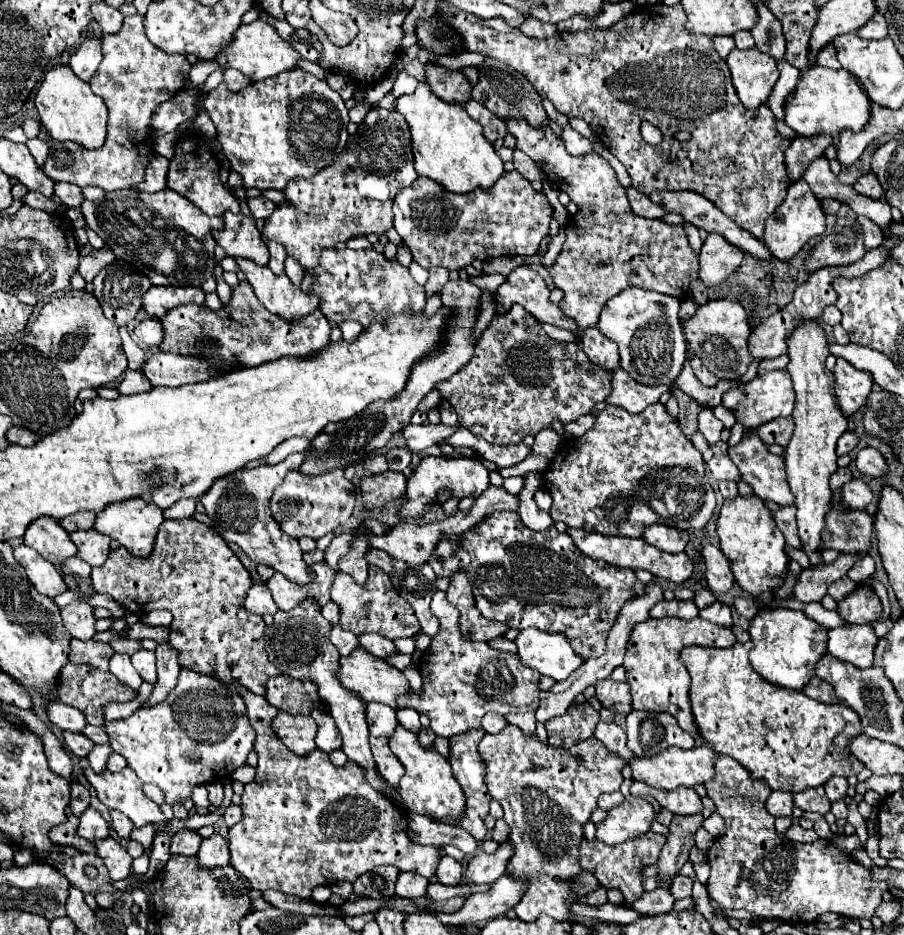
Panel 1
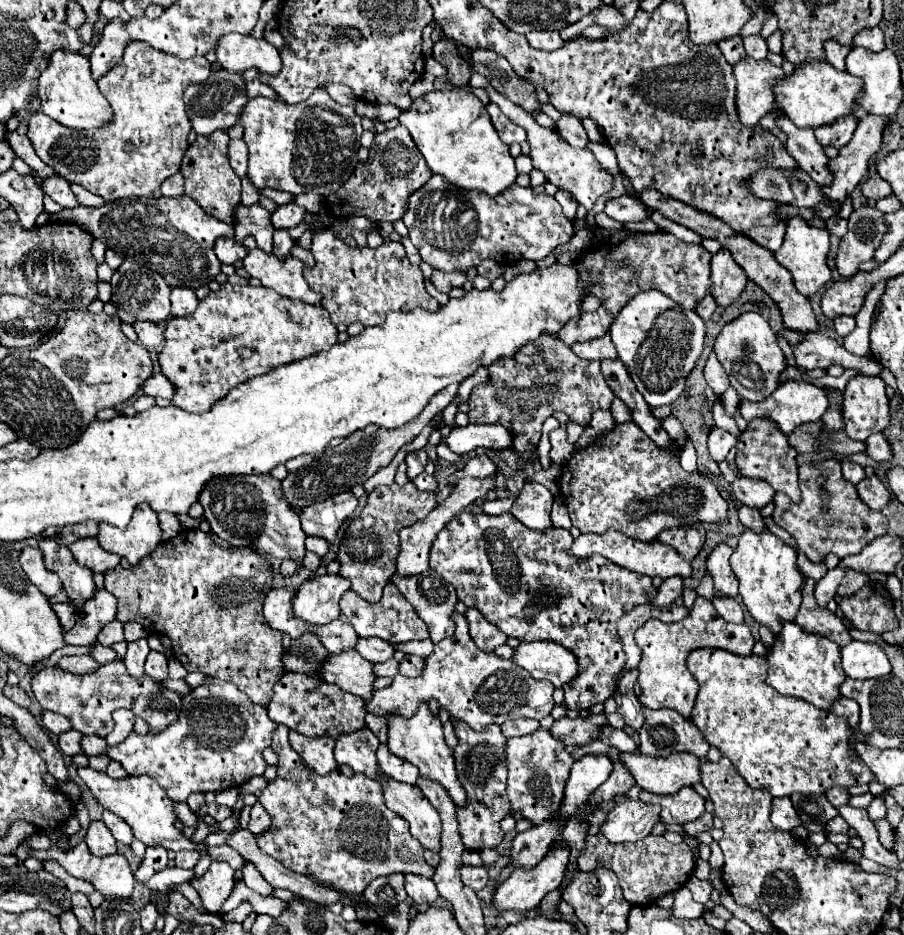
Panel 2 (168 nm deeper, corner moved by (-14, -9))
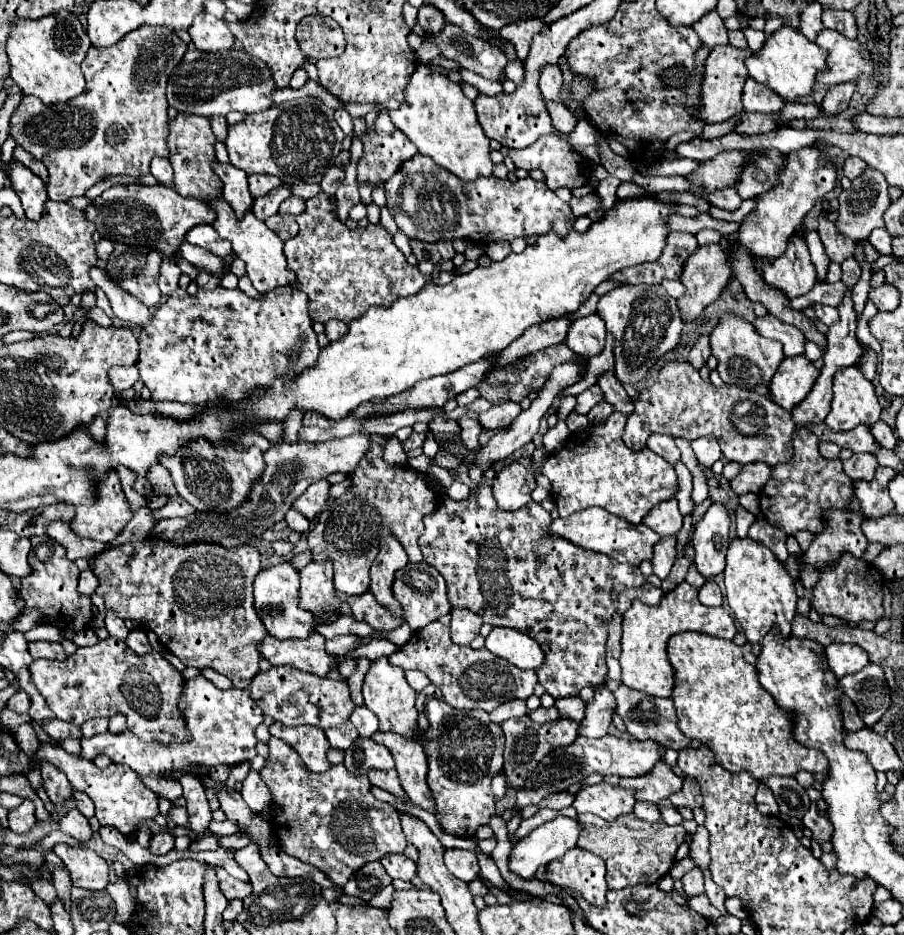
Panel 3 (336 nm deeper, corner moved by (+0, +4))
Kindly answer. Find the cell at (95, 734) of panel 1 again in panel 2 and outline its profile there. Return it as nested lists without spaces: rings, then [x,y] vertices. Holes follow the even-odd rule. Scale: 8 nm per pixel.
[[[84,736],[80,740],[80,748],[86,756],[92,756],[92,754],[106,754],[108,746],[106,746],[106,740],[100,738],[100,736]]]

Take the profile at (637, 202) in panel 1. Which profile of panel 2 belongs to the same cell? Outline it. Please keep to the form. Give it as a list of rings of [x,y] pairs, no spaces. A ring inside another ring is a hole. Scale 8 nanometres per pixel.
[[[626,194],[620,196],[620,198],[608,200],[604,212],[610,218],[622,222],[622,224],[626,224],[626,222],[640,222],[640,220],[646,220],[648,218],[646,206],[640,200],[634,200],[630,196],[626,196]]]

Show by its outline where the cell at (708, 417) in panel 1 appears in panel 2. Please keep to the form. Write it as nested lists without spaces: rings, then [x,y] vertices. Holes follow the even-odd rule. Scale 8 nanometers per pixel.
[[[714,428],[708,436],[710,458],[716,460],[716,462],[722,462],[726,458],[726,454],[732,450],[734,444],[736,444],[736,436],[732,436],[730,432],[726,432],[722,428]]]

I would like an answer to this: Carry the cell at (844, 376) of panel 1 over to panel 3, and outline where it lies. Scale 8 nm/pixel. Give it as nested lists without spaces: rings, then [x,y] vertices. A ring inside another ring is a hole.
[[[850,365],[844,369],[838,369],[834,375],[834,399],[832,399],[832,409],[826,417],[826,423],[834,431],[848,431],[858,425],[872,425],[880,419],[880,403],[874,393],[874,385],[862,375],[860,367]]]

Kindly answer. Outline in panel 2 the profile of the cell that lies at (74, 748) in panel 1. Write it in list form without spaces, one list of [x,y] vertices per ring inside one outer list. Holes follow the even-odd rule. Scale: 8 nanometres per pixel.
[[[78,730],[62,732],[62,734],[58,736],[58,746],[60,746],[60,750],[62,750],[64,754],[68,754],[68,756],[82,754],[82,750],[80,750],[80,738],[82,738],[82,734],[80,734]]]

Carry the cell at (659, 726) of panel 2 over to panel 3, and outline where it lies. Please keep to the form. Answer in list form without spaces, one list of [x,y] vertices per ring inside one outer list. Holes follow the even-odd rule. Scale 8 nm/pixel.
[[[620,685],[616,691],[614,691],[614,697],[618,701],[618,707],[616,707],[616,713],[622,717],[624,725],[626,725],[626,731],[638,739],[638,741],[646,741],[646,739],[654,739],[658,741],[664,749],[672,747],[676,751],[680,749],[686,749],[690,745],[690,739],[686,739],[686,735],[680,731],[678,727],[678,719],[676,719],[676,711],[674,711],[674,703],[672,699],[660,699],[660,697],[654,697],[654,695],[648,695],[648,693],[642,693],[642,691],[636,691],[636,689],[630,689],[626,685]]]

